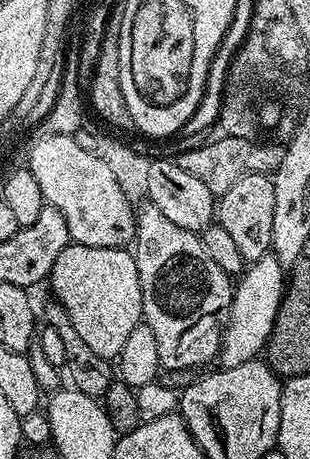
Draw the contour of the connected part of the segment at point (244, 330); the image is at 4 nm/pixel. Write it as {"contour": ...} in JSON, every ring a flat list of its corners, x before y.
{"contour":[[271,252,262,255,239,275,232,292,228,324,220,340,218,362,221,367,238,368,238,364,259,359,265,353,272,329,278,324,276,317,285,289,286,267]]}

